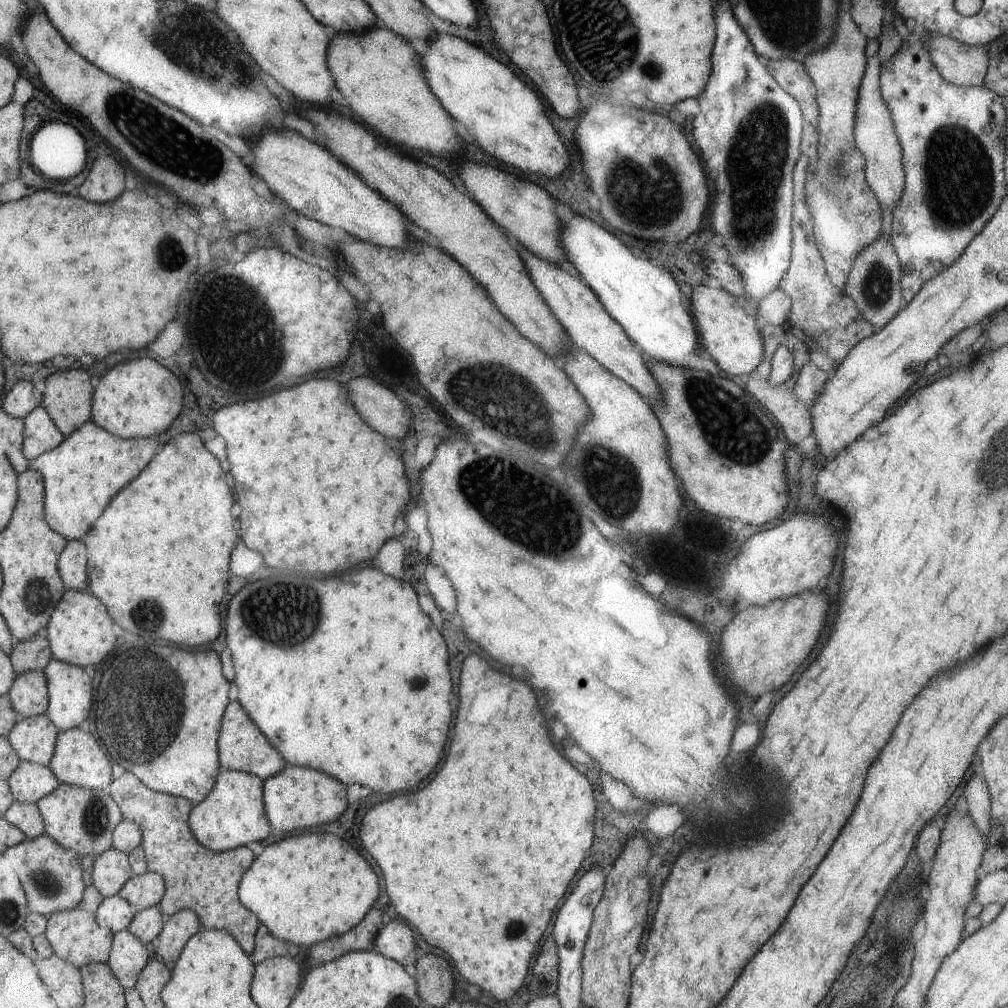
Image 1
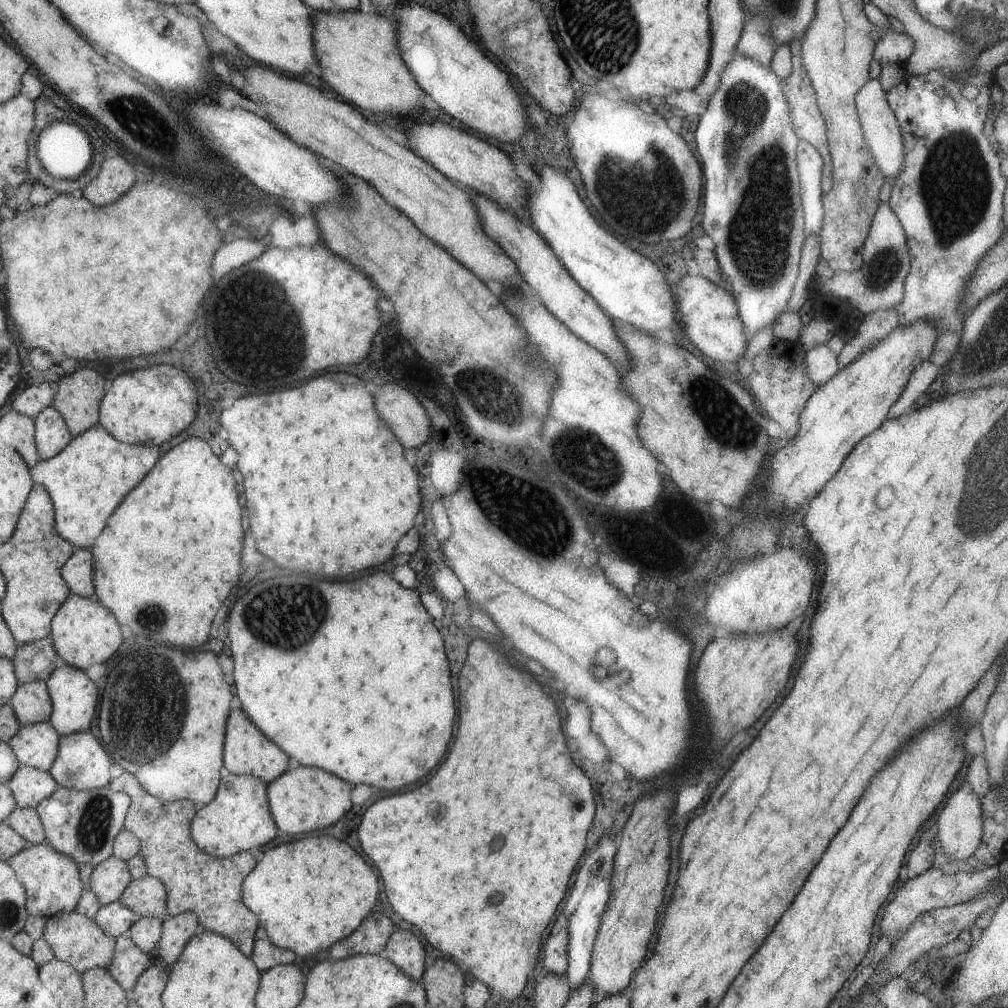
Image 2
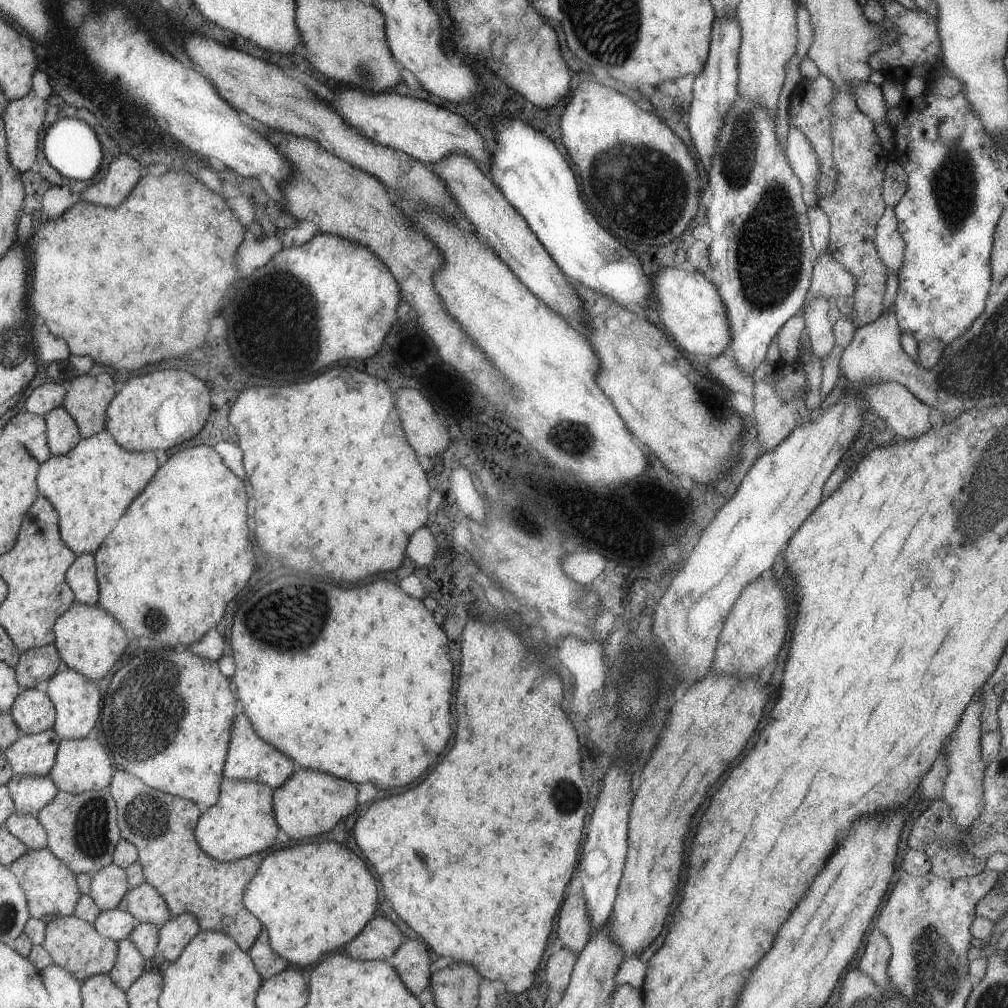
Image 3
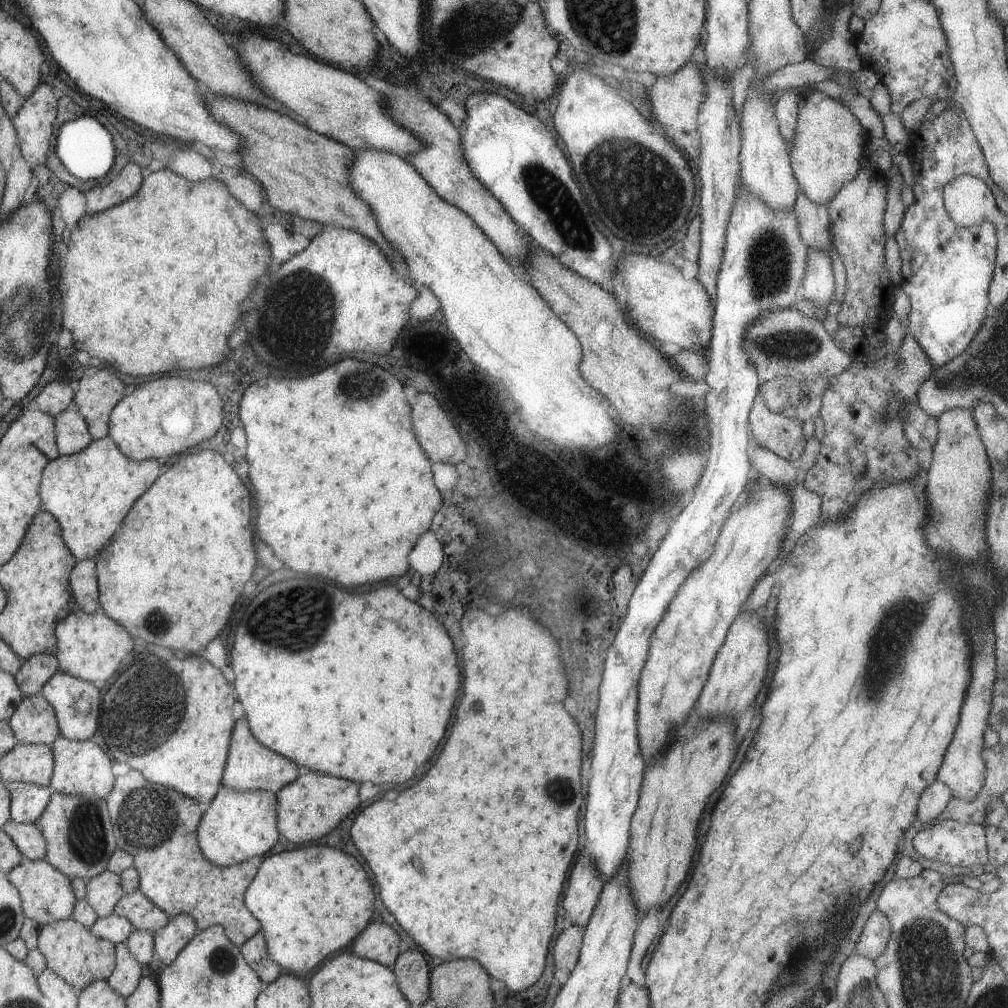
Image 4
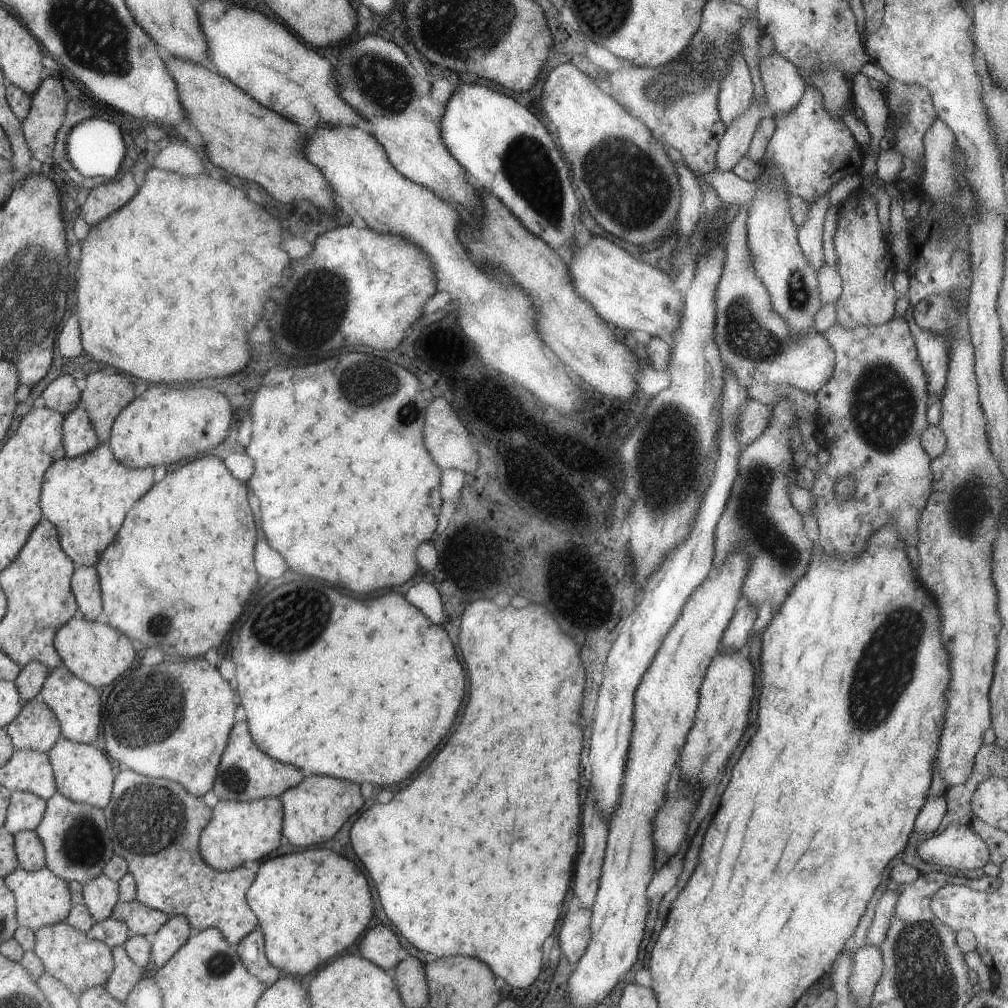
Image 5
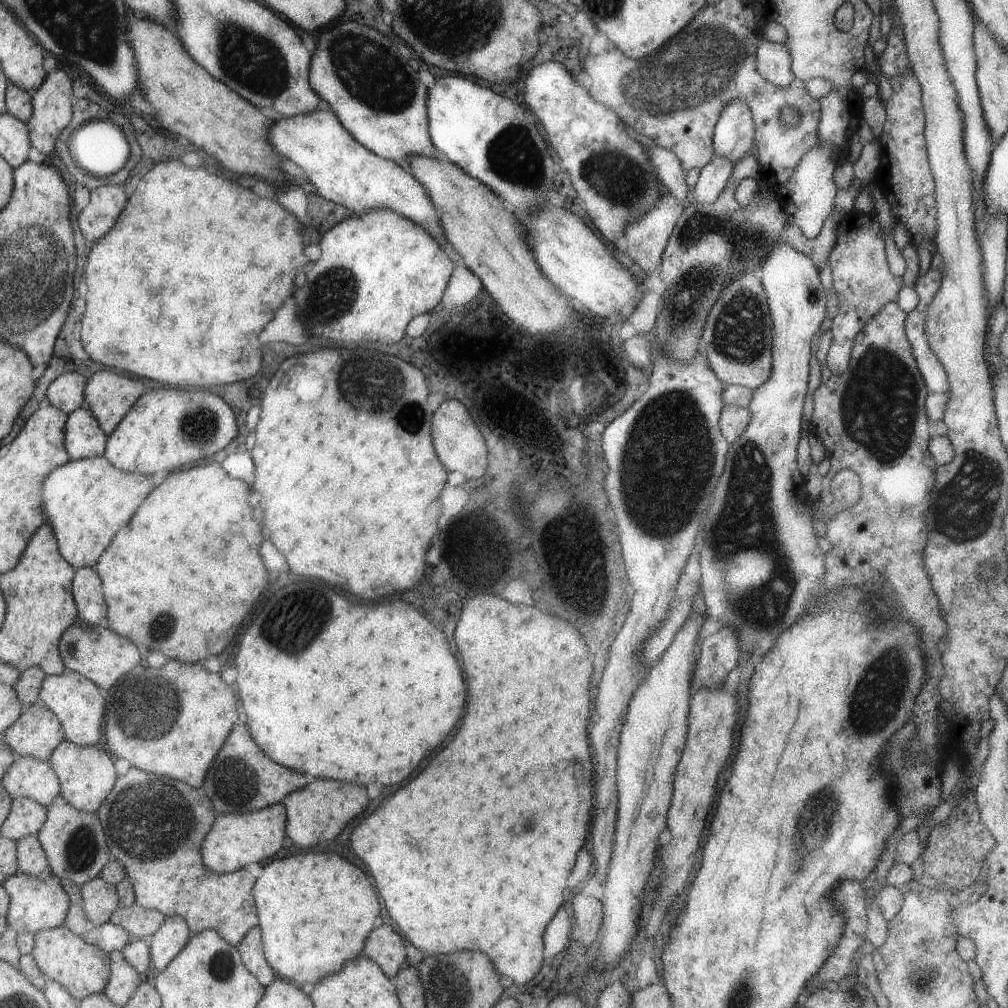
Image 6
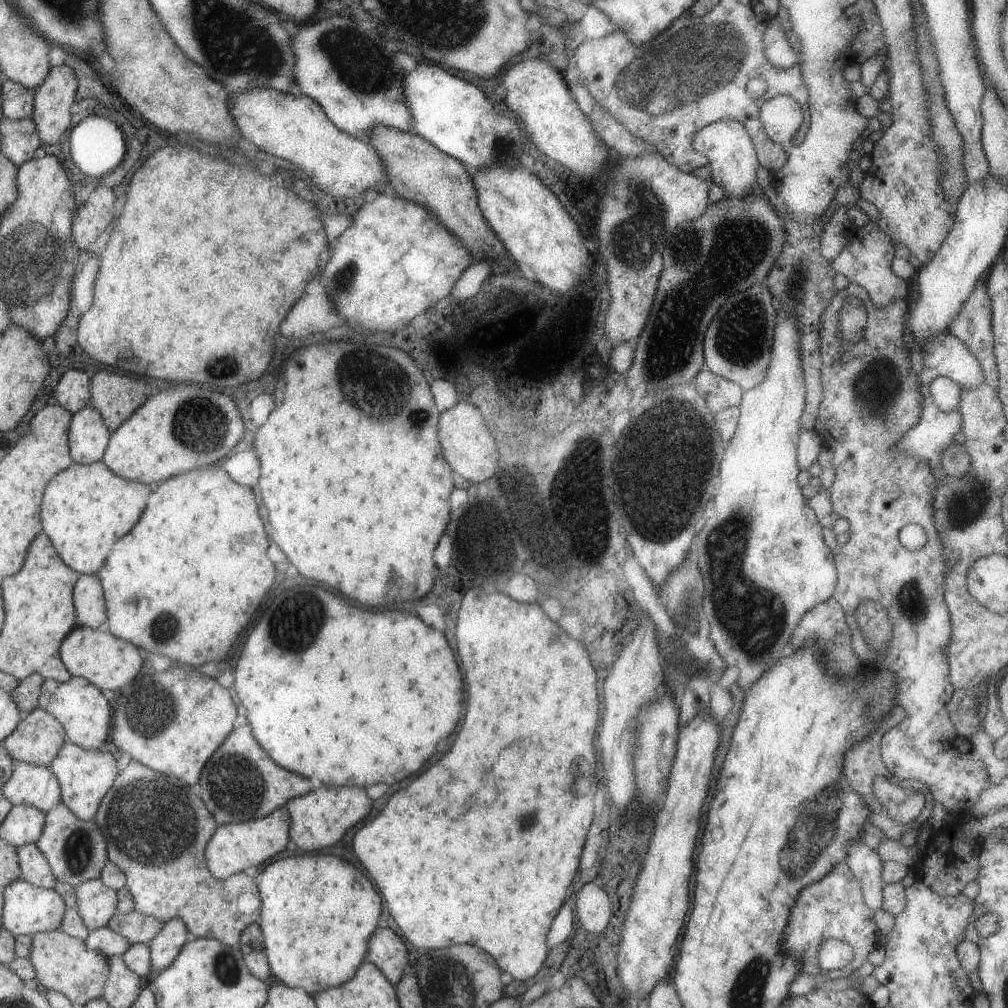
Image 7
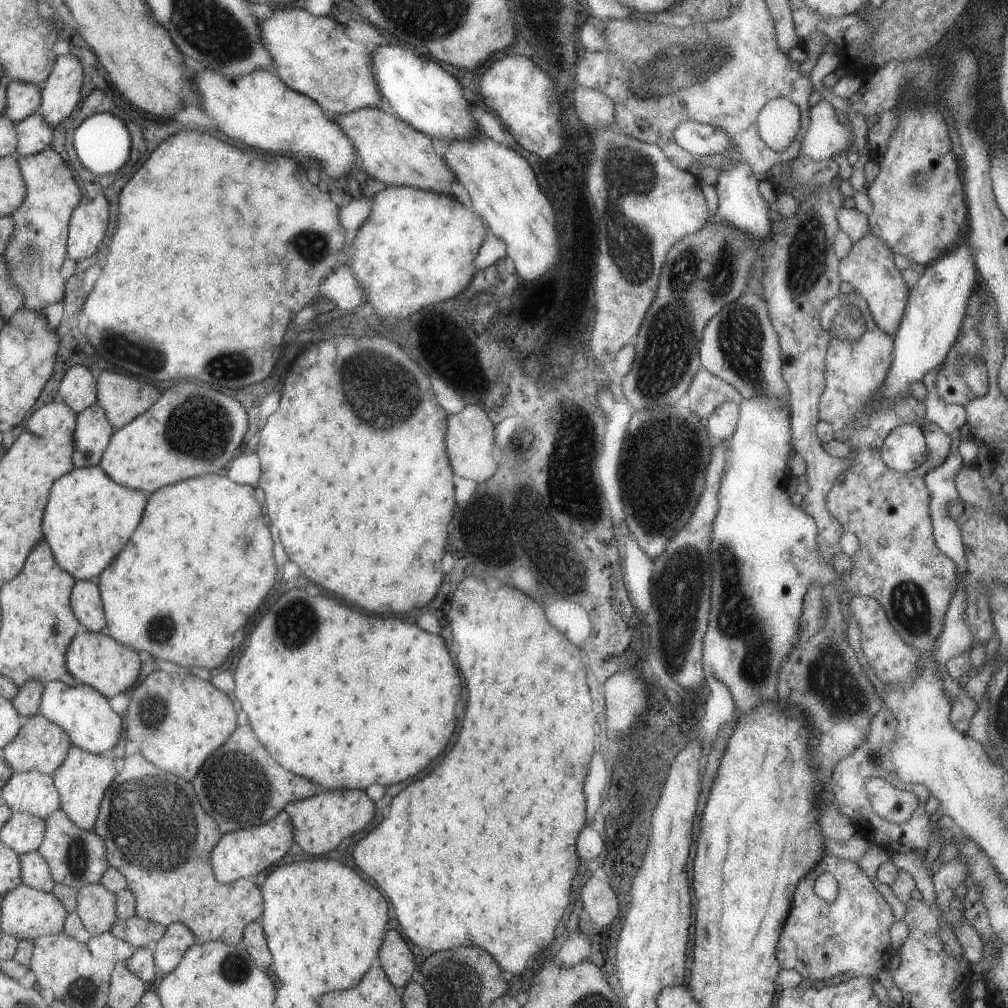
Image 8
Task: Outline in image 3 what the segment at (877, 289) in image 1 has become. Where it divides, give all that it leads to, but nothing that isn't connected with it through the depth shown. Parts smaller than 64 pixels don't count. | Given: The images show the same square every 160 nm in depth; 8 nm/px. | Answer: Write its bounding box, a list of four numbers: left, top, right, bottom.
[804,207,904,304]

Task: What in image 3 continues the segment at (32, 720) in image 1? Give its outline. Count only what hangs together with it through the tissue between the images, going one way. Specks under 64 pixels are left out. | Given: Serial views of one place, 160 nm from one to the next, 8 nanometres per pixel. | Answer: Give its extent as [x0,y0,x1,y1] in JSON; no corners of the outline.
[2,729,60,776]

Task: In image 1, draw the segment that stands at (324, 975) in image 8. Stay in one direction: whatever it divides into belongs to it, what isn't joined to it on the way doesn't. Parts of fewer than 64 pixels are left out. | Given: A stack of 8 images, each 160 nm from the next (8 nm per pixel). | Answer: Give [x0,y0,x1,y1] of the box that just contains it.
[238,834,379,947]

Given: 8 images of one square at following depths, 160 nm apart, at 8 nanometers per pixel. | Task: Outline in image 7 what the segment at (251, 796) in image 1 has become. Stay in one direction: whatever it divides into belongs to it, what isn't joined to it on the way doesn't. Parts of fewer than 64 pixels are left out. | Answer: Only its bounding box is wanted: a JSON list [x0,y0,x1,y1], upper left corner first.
[205,806,290,879]

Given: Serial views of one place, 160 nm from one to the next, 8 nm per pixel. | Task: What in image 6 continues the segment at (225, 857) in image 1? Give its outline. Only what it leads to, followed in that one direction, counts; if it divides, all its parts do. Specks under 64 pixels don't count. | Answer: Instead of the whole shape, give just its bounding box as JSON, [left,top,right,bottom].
[97,722,307,946]

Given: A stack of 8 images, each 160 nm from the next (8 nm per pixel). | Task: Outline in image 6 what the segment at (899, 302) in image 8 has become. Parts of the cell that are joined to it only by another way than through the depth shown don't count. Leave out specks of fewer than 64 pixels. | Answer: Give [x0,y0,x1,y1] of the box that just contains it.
[826,209,905,375]

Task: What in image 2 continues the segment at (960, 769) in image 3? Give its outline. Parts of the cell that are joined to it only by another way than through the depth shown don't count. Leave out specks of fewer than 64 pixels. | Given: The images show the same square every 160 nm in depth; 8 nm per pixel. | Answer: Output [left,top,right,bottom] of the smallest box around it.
[937,779,982,859]

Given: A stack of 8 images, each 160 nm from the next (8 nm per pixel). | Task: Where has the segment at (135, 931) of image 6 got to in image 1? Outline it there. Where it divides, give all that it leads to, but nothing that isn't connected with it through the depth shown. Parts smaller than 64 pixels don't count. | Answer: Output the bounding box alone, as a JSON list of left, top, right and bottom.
[117,871,165,912]

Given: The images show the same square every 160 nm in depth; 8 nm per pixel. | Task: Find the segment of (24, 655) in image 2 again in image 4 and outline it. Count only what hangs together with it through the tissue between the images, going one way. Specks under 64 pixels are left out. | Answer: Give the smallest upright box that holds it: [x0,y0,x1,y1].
[14,653,58,697]

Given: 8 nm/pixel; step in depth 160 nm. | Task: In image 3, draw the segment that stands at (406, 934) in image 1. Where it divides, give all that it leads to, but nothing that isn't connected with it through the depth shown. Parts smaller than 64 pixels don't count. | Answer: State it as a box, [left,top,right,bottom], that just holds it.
[392,938,430,998]

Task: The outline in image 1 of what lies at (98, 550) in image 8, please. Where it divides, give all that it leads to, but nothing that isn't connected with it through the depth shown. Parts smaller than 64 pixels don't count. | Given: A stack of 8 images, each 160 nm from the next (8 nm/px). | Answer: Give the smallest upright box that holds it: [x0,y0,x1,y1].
[28,421,159,541]

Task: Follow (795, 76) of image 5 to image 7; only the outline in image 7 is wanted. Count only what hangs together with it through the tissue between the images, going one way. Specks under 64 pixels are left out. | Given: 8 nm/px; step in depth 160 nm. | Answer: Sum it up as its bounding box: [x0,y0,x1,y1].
[762,15,799,69]

